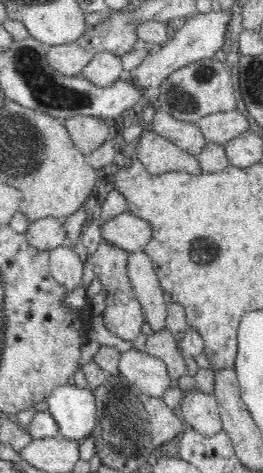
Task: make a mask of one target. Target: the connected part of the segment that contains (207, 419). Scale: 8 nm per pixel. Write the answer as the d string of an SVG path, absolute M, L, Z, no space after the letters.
M202 390L186 391L180 401L187 428L194 428L204 437L212 437L223 429L219 407L213 394Z

